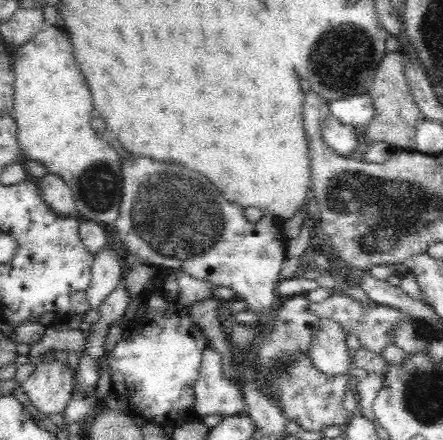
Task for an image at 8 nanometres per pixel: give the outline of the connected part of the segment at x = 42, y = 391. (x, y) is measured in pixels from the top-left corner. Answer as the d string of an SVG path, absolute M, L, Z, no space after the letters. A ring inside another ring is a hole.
M37 365L33 375L21 383L21 389L29 403L43 415L51 417L63 413L73 395L73 379L69 365Z

